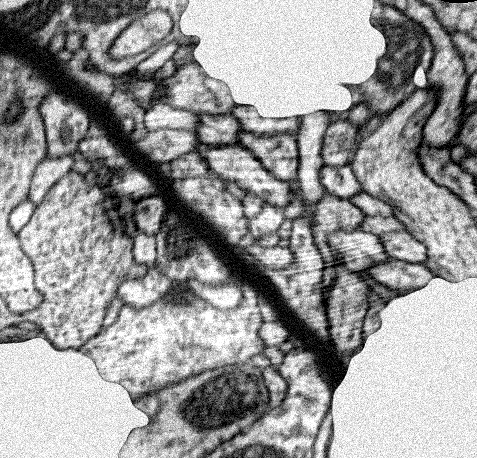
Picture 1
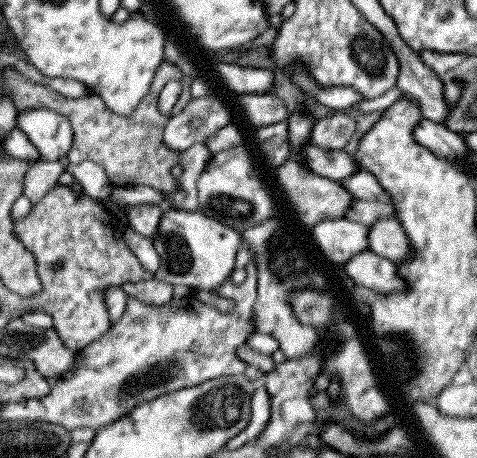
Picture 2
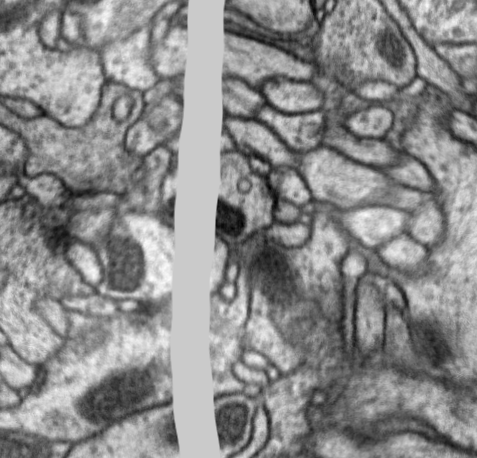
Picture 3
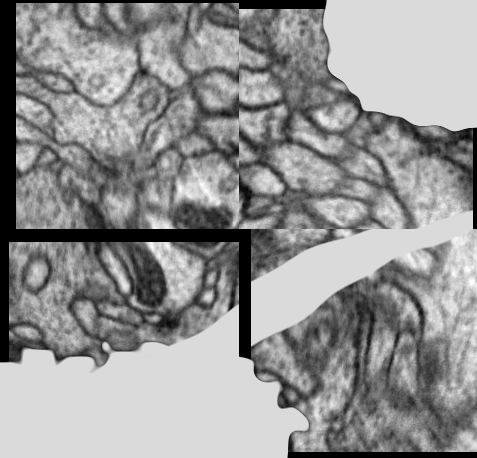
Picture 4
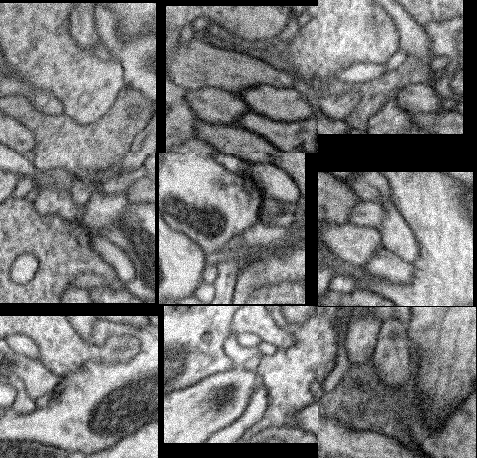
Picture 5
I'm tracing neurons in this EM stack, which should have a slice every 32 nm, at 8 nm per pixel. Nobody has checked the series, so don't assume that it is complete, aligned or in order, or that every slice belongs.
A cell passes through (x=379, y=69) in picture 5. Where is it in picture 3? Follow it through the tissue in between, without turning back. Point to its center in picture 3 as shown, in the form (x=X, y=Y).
(x=374, y=92)

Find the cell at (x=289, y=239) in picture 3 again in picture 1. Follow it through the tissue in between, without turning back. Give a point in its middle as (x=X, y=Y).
(x=280, y=257)

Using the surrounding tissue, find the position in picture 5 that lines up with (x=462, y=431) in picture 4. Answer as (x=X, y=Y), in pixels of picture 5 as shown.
(x=454, y=414)

